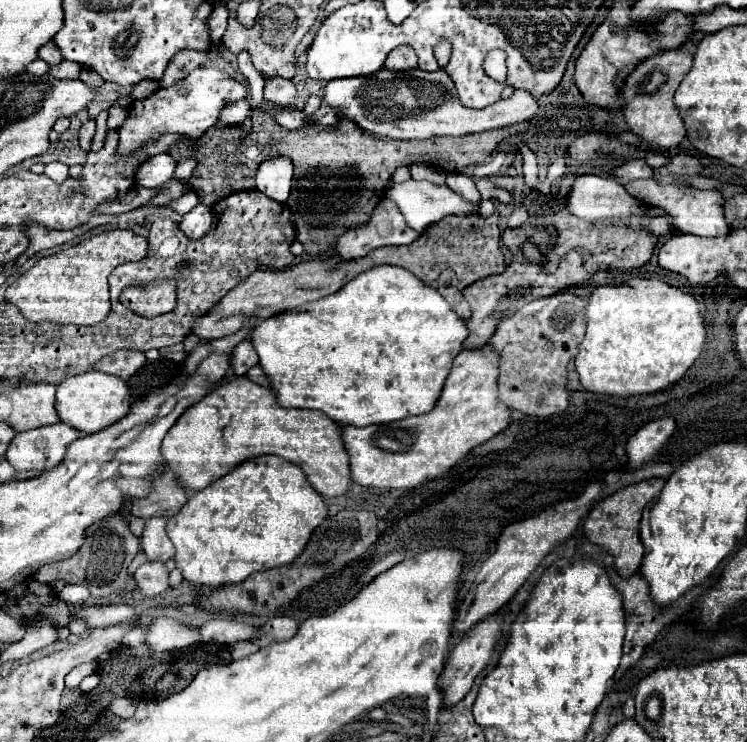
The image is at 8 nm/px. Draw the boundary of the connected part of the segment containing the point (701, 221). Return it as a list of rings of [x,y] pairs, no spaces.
[[[634,180],[634,182],[620,182],[630,194],[636,198],[642,198],[644,202],[650,202],[662,210],[666,210],[674,222],[674,228],[688,234],[698,236],[726,236],[728,234],[728,222],[724,216],[724,194],[718,190],[696,190],[696,188],[676,188],[676,186],[664,186],[650,180]]]

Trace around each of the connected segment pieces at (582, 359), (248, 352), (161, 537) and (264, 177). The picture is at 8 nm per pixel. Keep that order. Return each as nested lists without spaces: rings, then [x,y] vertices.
[[[633,278],[622,284],[598,286],[592,292],[586,308],[586,336],[578,348],[574,364],[582,386],[590,392],[616,396],[648,394],[662,390],[682,378],[682,374],[700,356],[704,338],[704,320],[692,294],[682,292],[680,288],[670,286],[658,278]]]
[[[242,340],[234,350],[232,350],[232,356],[230,356],[230,366],[234,370],[234,374],[242,376],[246,374],[254,364],[258,364],[258,358],[256,358],[256,352],[250,344],[250,340]]]
[[[150,518],[146,520],[144,534],[142,534],[142,550],[150,562],[166,562],[174,556],[174,546],[164,532],[166,520],[164,518]]]
[[[274,156],[260,164],[256,174],[256,188],[272,200],[286,202],[292,186],[294,164],[286,156]]]

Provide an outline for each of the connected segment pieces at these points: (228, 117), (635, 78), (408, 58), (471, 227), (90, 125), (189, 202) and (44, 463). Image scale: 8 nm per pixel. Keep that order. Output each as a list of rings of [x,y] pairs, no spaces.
[[[242,98],[240,102],[234,102],[230,106],[224,106],[220,114],[220,122],[226,126],[240,126],[248,116],[248,108],[250,108],[248,98]]]
[[[668,50],[644,60],[640,66],[636,66],[634,74],[628,76],[628,80],[624,82],[620,92],[620,98],[624,100],[622,114],[628,124],[628,130],[642,140],[644,148],[658,150],[664,154],[672,148],[678,148],[678,144],[684,140],[686,130],[674,106],[674,92],[680,86],[684,74],[690,70],[690,66],[692,66],[692,54],[684,54],[680,50]]]
[[[410,46],[394,48],[394,52],[388,54],[384,66],[388,70],[406,70],[406,68],[410,70],[412,68],[412,50],[410,50]]]
[[[494,212],[488,218],[484,218],[482,214],[466,214],[466,216],[446,216],[440,222],[436,222],[434,226],[430,226],[428,230],[424,230],[410,246],[410,256],[408,256],[408,264],[400,264],[400,248],[392,248],[396,266],[406,268],[408,272],[412,272],[416,278],[420,278],[424,284],[434,284],[440,276],[442,270],[452,268],[458,276],[460,282],[460,290],[464,290],[466,286],[494,276],[494,274],[502,274],[502,270],[506,268],[504,262],[504,254],[500,250],[500,230],[498,230],[498,220],[500,214]]]
[[[86,120],[86,122],[82,124],[82,128],[80,128],[80,146],[82,146],[84,150],[88,150],[88,146],[90,146],[90,142],[92,142],[94,128],[96,128],[94,120]]]
[[[188,192],[188,194],[184,194],[182,198],[170,202],[168,206],[170,206],[172,210],[176,210],[178,214],[186,214],[186,212],[190,212],[196,204],[198,204],[198,196],[196,196],[194,192]]]
[[[64,422],[18,432],[8,446],[6,458],[18,472],[52,470],[64,460],[68,446],[78,438],[80,432]]]

